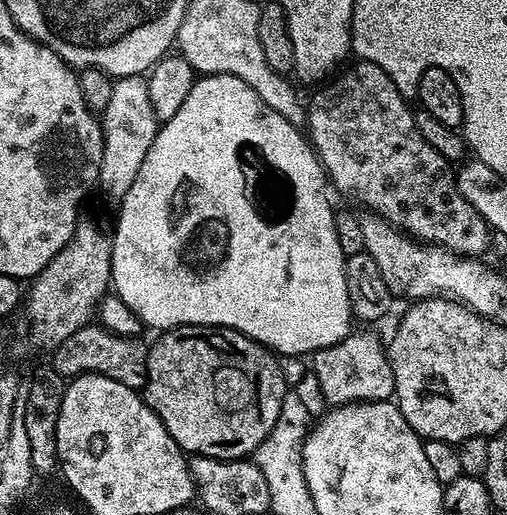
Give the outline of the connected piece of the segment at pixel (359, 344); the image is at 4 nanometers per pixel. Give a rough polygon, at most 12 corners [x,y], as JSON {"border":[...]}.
{"border":[[353,330],[311,356],[328,405],[395,396],[385,344]]}

